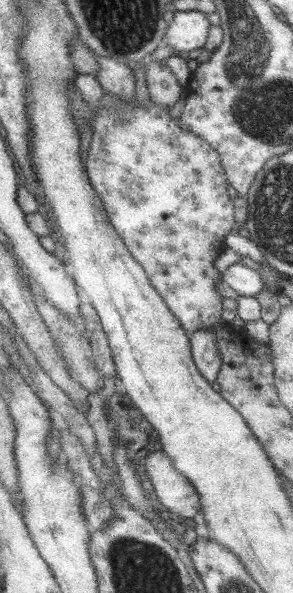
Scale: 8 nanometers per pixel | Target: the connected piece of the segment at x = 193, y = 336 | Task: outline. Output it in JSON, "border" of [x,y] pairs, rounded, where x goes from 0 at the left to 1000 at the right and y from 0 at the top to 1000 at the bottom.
{"border":[[[686,555],[645,562],[655,607],[683,631],[720,648],[744,634],[754,604],[737,583],[734,562],[724,555]]]}

